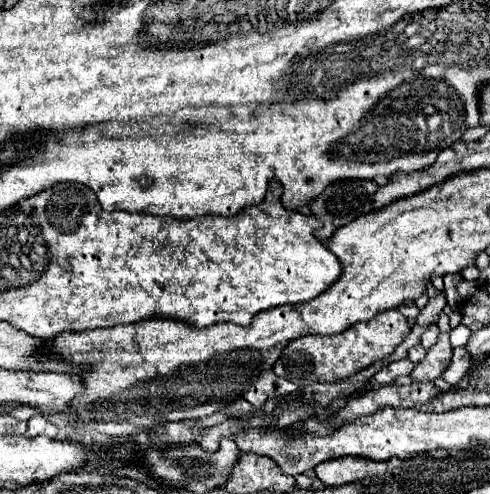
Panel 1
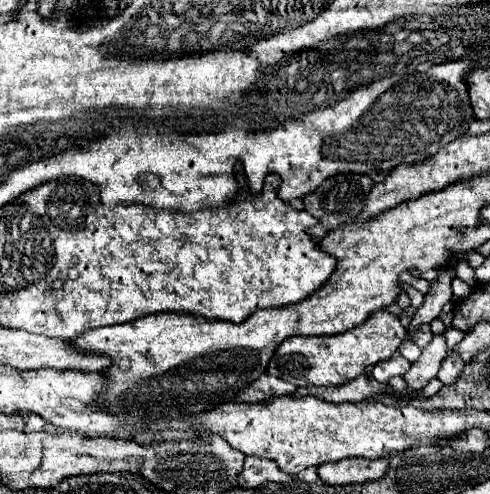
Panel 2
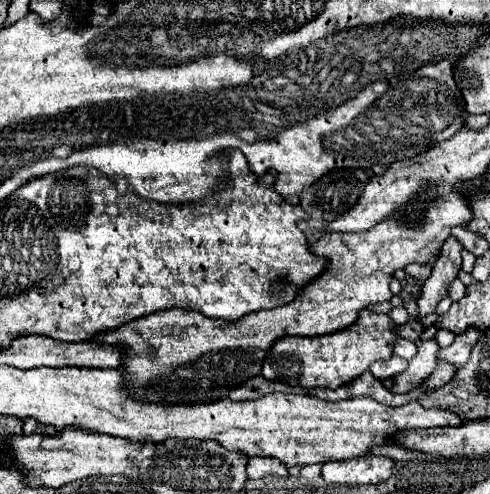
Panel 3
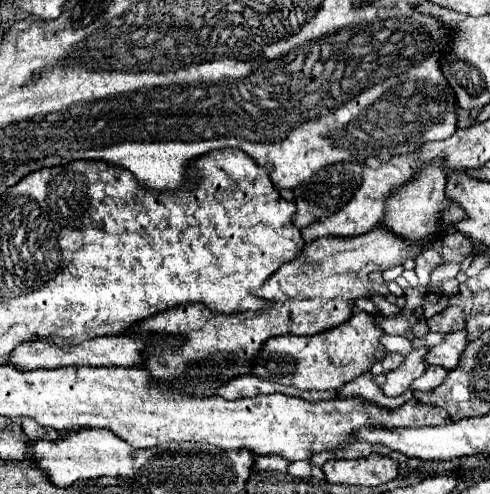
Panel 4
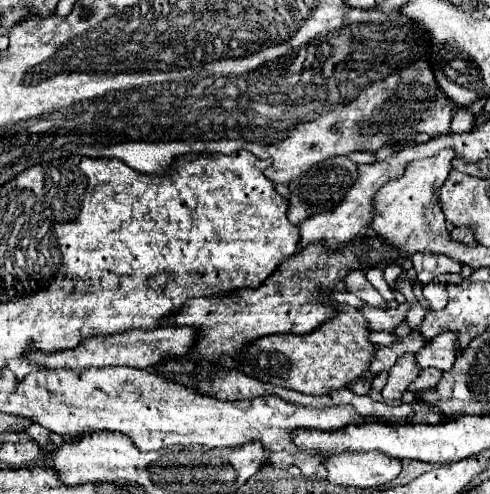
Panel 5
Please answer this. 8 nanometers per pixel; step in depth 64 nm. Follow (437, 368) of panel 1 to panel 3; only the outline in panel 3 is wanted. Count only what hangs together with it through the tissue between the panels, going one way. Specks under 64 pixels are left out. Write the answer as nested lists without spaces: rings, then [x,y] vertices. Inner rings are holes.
[[[434,340],[420,342],[418,344],[418,354],[410,360],[408,368],[404,372],[400,372],[400,376],[392,378],[394,386],[390,388],[390,392],[394,392],[394,394],[406,394],[406,392],[418,388],[420,382],[424,378],[428,378],[430,372],[434,370],[434,366],[438,362],[436,360],[438,350],[440,350],[440,346]]]

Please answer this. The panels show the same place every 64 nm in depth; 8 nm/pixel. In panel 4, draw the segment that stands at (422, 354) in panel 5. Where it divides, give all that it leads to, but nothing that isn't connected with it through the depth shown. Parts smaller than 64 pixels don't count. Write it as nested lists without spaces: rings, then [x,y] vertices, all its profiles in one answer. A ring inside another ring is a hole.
[[[464,330],[446,334],[442,344],[432,346],[428,350],[428,364],[442,366],[446,370],[454,370],[458,366],[458,362],[460,362],[460,354],[464,352],[466,344],[468,342],[466,342],[466,332]]]

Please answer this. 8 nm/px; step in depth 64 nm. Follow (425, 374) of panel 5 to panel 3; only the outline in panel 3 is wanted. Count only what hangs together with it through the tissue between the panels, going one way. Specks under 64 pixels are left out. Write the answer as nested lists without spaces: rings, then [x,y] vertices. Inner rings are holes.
[[[438,360],[436,368],[432,370],[432,376],[428,376],[428,380],[424,380],[422,388],[424,388],[424,390],[440,388],[440,386],[444,386],[446,382],[452,380],[454,372],[456,372],[456,368],[454,368],[452,364],[448,364],[448,362],[444,362],[444,360]]]

